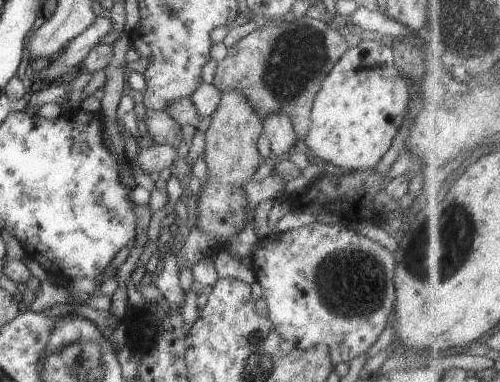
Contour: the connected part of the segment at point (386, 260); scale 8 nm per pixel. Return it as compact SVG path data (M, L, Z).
M314 222L300 228L288 229L286 232L270 234L263 240L258 240L251 259L255 281L261 286L260 297L267 306L266 318L281 339L297 349L323 344L329 348L333 366L338 362L348 363L354 356L364 353L384 330L386 318L395 301L395 258L393 253L376 241L356 234L340 226L338 222Z

